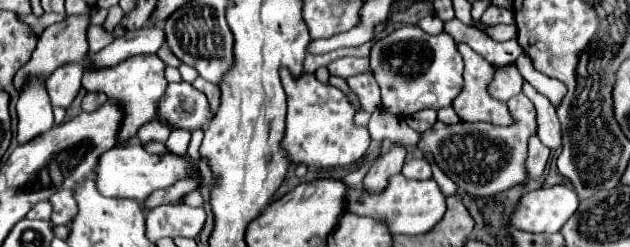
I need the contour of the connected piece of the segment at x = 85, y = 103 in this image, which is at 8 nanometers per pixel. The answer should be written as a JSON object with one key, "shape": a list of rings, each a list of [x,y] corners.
{"shape":[[[86,94],[84,96],[84,100],[82,100],[82,110],[84,112],[94,112],[94,110],[98,110],[102,104],[106,102],[106,96],[104,94]]]}

